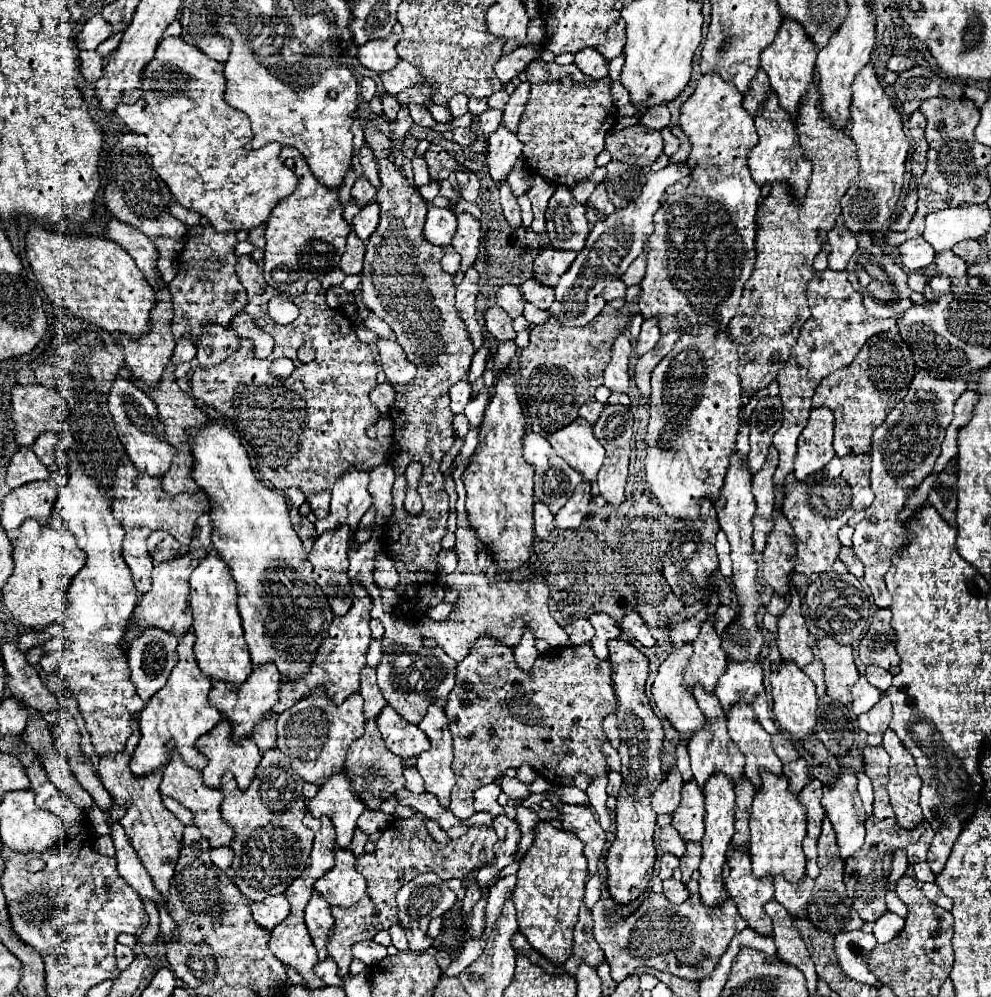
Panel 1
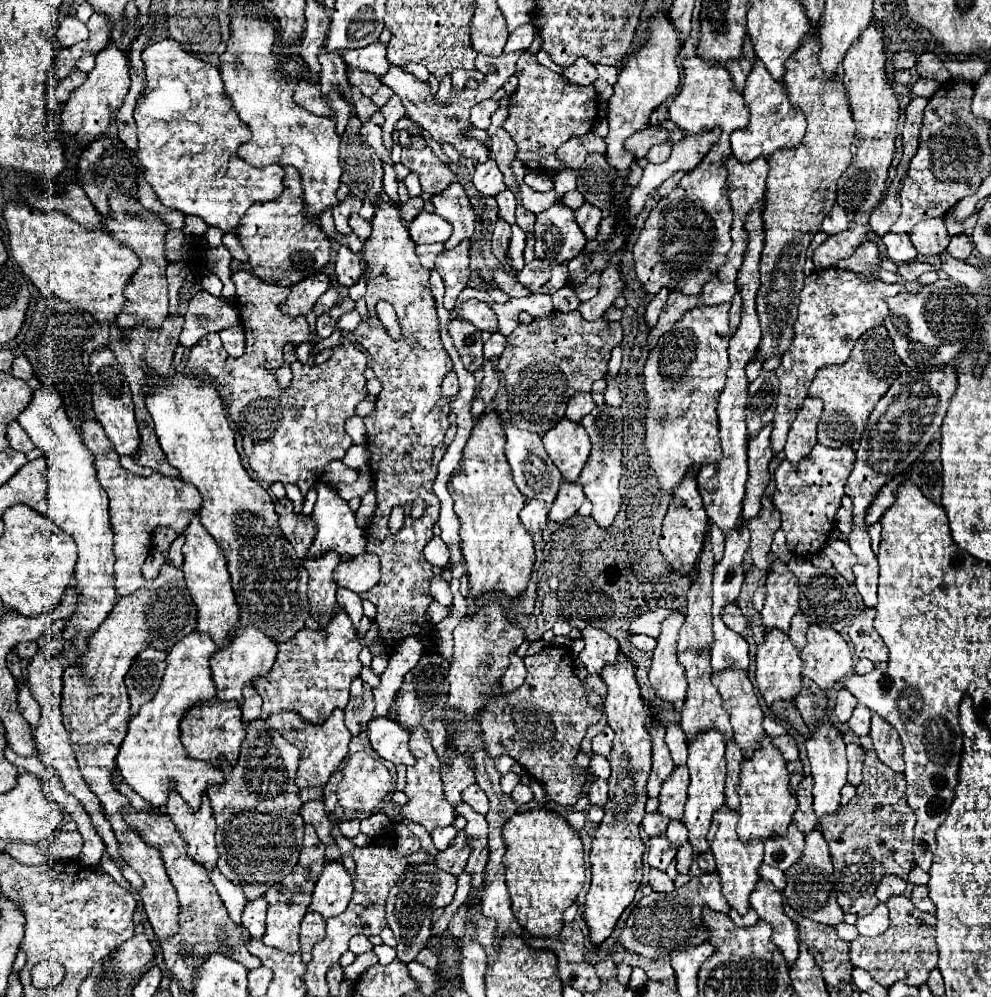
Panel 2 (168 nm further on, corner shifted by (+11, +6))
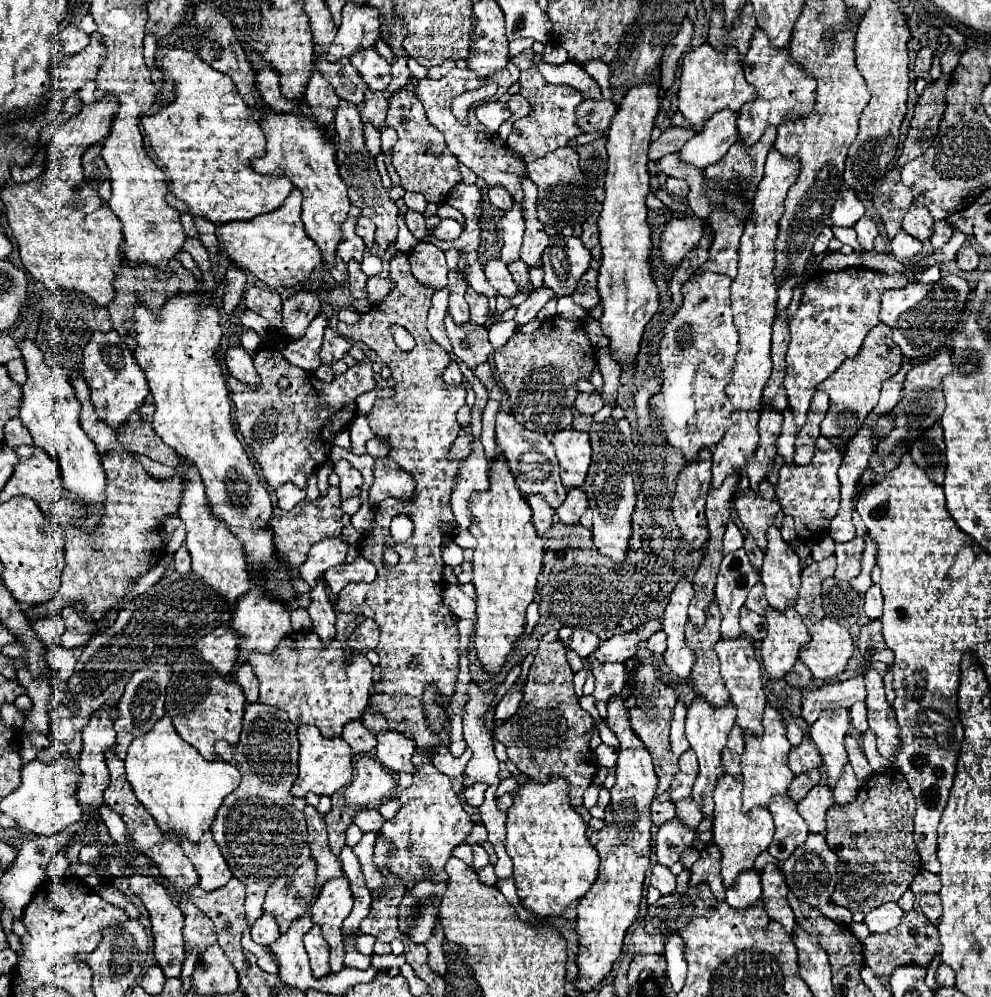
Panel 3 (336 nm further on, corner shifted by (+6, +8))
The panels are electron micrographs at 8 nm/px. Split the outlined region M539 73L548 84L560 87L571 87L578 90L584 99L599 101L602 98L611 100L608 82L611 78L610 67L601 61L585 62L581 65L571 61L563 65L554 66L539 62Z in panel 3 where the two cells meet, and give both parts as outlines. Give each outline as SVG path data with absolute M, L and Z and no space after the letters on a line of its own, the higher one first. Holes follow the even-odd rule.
M541 61L538 64L538 69L539 73L542 74L542 78L546 79L548 84L571 87L574 90L578 90L584 96L584 99L602 100L601 87L577 63L567 61L563 65L554 66Z
M590 61L580 65L582 70L585 70L586 74L591 75L594 78L598 86L602 90L602 98L611 100L612 93L609 92L608 82L611 78L610 67L601 61Z

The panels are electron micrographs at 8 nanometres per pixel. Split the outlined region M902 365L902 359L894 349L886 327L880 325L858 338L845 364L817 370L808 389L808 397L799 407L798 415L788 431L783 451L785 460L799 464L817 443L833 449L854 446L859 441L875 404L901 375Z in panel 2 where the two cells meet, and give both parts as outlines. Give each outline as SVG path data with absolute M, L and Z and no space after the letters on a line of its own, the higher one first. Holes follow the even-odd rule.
M880 325L858 338L845 364L830 365L817 370L808 389L808 397L818 398L823 403L817 429L818 443L833 449L854 446L859 441L866 427L867 417L870 417L875 404L901 375L902 365L902 359L894 349L886 327Z
M806 397L788 431L784 448L785 460L799 464L818 443L817 429L823 412L822 400Z

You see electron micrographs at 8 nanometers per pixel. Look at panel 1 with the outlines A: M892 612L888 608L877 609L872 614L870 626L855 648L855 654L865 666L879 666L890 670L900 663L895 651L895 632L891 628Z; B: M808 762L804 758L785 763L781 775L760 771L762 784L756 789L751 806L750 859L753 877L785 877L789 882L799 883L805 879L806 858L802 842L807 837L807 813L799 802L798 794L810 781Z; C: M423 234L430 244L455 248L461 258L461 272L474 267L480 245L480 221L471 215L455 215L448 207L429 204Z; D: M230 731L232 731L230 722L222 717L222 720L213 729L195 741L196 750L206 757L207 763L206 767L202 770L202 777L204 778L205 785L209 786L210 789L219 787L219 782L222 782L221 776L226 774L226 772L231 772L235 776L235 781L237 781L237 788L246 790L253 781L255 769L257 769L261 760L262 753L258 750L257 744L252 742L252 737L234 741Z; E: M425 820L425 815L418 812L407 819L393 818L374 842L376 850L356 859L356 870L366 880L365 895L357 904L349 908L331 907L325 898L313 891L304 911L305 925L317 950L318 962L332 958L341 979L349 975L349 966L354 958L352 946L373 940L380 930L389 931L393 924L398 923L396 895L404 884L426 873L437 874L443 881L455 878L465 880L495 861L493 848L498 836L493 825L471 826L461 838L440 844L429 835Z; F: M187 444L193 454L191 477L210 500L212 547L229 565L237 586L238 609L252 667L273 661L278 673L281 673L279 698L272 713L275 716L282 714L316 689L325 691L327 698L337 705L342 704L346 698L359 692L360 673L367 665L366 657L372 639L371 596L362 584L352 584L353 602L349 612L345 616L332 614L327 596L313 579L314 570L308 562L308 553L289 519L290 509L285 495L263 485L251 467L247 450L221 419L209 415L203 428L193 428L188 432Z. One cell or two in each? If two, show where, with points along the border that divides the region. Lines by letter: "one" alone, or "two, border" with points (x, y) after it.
A: one
B: two, border (782, 772), (788, 781), (788, 788), (797, 795)
C: two, border (456, 215), (457, 227), (450, 241), (451, 244)
D: one
E: two, border (332, 907), (330, 912), (333, 918), (333, 928), (325, 949), (328, 956)
F: two, border (334, 616), (304, 675), (292, 681), (284, 677), (282, 678)

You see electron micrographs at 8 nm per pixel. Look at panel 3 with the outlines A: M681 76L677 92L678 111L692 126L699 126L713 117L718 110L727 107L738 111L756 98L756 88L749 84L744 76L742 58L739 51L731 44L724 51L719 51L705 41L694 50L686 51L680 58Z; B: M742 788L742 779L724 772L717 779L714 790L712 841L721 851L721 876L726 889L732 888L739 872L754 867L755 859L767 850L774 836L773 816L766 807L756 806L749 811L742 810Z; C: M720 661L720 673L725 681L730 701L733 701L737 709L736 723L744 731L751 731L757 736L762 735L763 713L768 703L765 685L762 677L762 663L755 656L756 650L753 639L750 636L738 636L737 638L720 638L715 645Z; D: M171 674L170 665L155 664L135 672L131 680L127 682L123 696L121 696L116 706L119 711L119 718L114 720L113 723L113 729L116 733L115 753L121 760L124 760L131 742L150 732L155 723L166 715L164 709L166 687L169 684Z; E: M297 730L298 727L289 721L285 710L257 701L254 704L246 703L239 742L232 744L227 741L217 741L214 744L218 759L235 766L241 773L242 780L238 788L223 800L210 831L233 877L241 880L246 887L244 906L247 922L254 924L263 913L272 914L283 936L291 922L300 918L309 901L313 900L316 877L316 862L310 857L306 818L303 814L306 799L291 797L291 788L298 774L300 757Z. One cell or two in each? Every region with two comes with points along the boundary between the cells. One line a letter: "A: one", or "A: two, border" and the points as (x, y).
A: one
B: one
C: one
D: one
E: two, border (310, 857), (292, 874), (277, 877), (268, 886), (262, 901), (261, 908), (263, 912)

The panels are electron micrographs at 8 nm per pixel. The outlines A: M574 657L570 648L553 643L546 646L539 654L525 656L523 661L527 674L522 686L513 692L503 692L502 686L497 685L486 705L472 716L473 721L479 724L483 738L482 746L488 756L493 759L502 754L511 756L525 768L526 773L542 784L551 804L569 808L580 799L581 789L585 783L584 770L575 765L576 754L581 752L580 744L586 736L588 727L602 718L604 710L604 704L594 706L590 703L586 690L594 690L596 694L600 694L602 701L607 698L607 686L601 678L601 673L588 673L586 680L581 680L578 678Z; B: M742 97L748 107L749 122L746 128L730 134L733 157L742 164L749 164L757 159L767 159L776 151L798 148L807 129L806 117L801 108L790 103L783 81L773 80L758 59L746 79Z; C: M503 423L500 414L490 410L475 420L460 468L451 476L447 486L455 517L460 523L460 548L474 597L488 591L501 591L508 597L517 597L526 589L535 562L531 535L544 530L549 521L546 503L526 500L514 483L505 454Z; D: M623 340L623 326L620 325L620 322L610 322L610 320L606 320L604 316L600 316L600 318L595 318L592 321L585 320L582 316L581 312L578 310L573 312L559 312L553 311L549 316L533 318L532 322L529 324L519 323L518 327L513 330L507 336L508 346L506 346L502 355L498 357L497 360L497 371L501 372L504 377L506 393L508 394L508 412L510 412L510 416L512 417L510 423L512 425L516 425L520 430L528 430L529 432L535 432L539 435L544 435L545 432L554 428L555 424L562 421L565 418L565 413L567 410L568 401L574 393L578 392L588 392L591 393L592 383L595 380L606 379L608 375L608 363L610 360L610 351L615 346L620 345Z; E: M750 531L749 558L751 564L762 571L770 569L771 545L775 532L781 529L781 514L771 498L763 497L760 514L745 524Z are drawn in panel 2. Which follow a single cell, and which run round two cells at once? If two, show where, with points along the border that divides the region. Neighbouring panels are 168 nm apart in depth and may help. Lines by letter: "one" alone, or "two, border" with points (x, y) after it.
A: one
B: one
C: two, border (526, 500), (519, 511), (518, 517), (525, 529), (531, 534)
D: one
E: one

